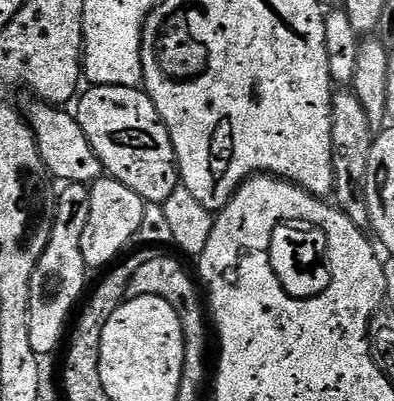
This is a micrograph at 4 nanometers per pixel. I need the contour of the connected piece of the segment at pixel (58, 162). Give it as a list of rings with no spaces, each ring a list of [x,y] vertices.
[[[35,101],[25,118],[35,134],[35,140],[39,146],[39,152],[43,158],[43,164],[52,176],[64,179],[67,185],[92,185],[98,184],[99,178],[104,178],[105,172],[97,153],[93,153],[93,145],[85,137],[79,120],[70,110],[59,105],[52,105],[46,101]]]

